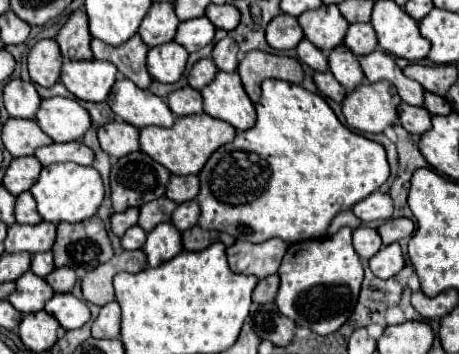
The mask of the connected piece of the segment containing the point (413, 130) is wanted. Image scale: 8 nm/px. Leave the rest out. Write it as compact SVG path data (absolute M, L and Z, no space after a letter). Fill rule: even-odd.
M400 102L398 106L398 120L400 124L410 132L410 134L424 134L426 130L430 130L432 126L432 116L426 108L418 108L418 106L410 106L406 102Z

